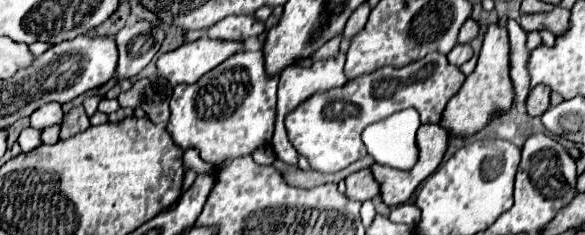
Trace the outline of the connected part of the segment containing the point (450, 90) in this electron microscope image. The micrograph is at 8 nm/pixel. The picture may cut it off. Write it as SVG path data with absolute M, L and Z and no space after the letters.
M431 52L405 68L383 66L369 76L349 80L341 88L313 94L291 114L287 114L285 128L291 144L299 150L299 154L309 158L313 170L337 172L367 156L361 140L365 126L379 122L403 108L415 108L421 114L421 124L435 124L439 122L447 102L463 86L465 78L467 76L459 68L451 66L443 54Z

